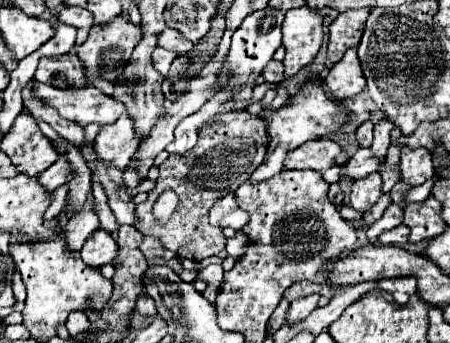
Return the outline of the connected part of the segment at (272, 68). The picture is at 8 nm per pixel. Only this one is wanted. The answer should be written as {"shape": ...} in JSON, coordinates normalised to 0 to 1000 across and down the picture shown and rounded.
{"shape":[[[602,175],[602,181],[584,198],[580,216],[584,216],[589,239],[598,239],[598,245],[624,245],[624,239],[633,233],[633,222],[629,222],[629,187],[616,181],[616,175]]]}

